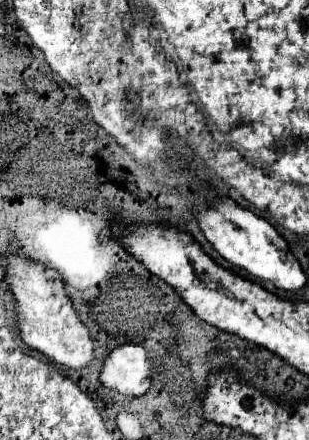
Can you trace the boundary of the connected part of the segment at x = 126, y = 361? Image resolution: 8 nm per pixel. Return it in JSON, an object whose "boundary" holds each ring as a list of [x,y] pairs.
{"boundary":[[[125,344],[115,348],[105,358],[101,382],[125,396],[143,396],[153,384],[147,350],[139,344]]]}

